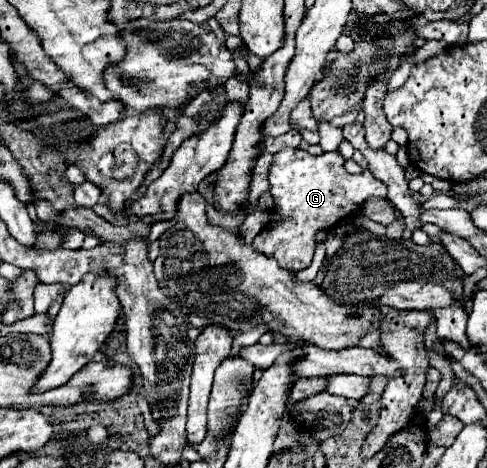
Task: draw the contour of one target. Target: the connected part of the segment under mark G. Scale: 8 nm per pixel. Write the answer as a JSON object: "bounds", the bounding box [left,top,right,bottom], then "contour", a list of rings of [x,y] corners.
{"bounds":[254,148,386,272],"contour":[[[286,148],[274,154],[270,166],[270,194],[276,200],[266,228],[254,238],[256,250],[278,260],[286,270],[298,272],[310,266],[314,256],[314,234],[318,230],[332,228],[338,220],[350,218],[362,208],[366,198],[386,198],[384,184],[372,176],[370,170],[360,174],[348,174],[344,170],[345,159],[338,151],[312,156],[300,148]]]}

